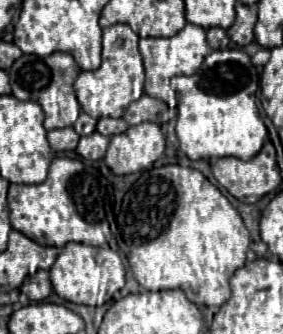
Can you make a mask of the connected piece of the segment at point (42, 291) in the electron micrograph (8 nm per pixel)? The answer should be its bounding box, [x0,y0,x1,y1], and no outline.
[20,270,51,301]

